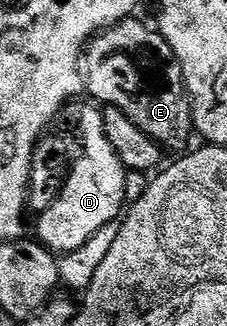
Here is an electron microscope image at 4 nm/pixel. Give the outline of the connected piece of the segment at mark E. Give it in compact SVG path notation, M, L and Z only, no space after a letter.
M136 16L124 18L92 39L86 50L87 97L92 97L89 99L101 107L113 106L126 112L133 124L138 124L142 132L169 151L183 151L183 146L194 138L192 99L184 87L180 61L174 52L168 45L160 44L157 58L148 58L145 62L128 54L116 54L116 46L152 46L158 42L157 35L153 31L152 35L147 24L138 19Z

